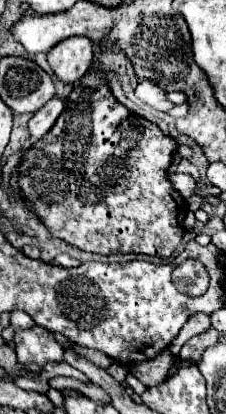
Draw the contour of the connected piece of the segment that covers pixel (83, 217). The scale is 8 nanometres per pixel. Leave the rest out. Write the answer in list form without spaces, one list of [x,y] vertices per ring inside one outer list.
[[[93,69],[67,97],[65,111],[53,129],[23,155],[19,187],[49,231],[83,251],[101,255],[143,253],[167,259],[185,235],[183,219],[189,211],[185,199],[173,189],[167,177],[175,149],[177,143],[169,135],[163,135],[157,125],[119,105],[109,93],[103,73]]]

